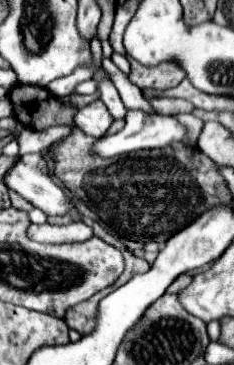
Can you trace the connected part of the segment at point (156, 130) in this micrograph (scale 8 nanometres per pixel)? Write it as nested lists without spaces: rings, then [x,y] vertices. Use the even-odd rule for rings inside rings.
[[[127,109],[125,113],[125,126],[119,133],[109,135],[109,137],[101,137],[95,143],[95,153],[99,153],[101,157],[113,157],[113,155],[121,155],[121,153],[129,153],[129,151],[137,151],[137,149],[161,149],[173,143],[181,143],[189,149],[195,149],[197,145],[193,141],[189,141],[189,131],[185,129],[183,123],[179,123],[175,117],[171,115],[147,114],[137,109]]]

